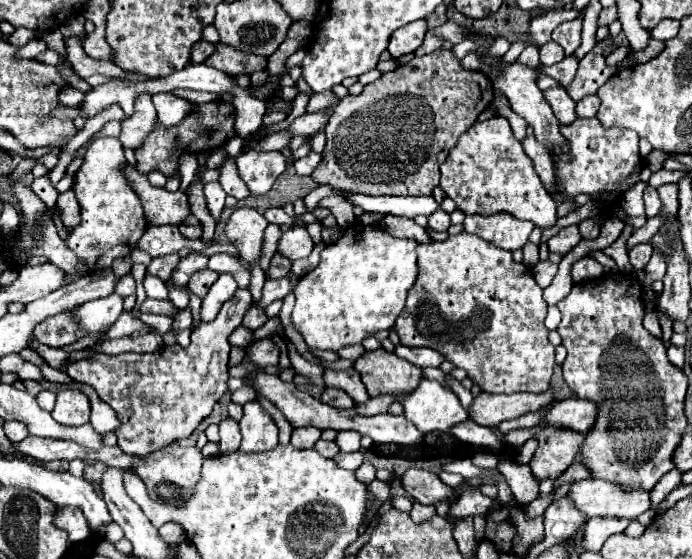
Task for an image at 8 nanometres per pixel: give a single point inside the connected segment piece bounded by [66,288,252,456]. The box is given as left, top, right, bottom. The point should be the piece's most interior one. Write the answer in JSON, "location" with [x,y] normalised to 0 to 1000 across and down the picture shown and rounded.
{"location":[231,710]}

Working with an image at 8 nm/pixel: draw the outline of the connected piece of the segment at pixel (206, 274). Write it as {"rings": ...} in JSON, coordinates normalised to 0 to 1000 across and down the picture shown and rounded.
{"rings":[[[295,479],[295,483],[283,487],[283,490],[275,497],[275,504],[272,504],[272,515],[275,515],[275,519],[283,526],[283,530],[295,533],[295,530],[301,526],[303,512],[312,504],[312,497],[315,497],[315,487],[306,487],[306,483]]]}

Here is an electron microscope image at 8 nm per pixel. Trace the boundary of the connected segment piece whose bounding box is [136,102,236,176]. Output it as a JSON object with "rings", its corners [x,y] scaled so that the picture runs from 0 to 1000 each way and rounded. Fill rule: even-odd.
{"rings":[[[301,182],[301,186],[289,186],[280,190],[277,200],[251,229],[237,233],[228,218],[223,236],[211,247],[208,261],[202,268],[197,268],[197,286],[199,297],[197,304],[211,311],[217,304],[231,304],[240,315],[257,308],[257,283],[251,283],[246,272],[257,268],[254,279],[260,279],[263,272],[295,272],[295,268],[306,268],[312,261],[321,261],[329,247],[338,243],[338,208],[341,197],[335,186],[324,186],[324,182]]]}

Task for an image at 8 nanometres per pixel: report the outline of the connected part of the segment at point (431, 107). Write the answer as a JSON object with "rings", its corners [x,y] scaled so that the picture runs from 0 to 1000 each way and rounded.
{"rings":[[[630,89],[624,97],[616,97],[616,100],[598,100],[590,114],[561,129],[561,132],[552,132],[543,147],[526,154],[523,168],[517,172],[500,172],[494,175],[486,190],[483,190],[483,200],[468,229],[471,236],[471,265],[465,272],[465,290],[460,293],[460,301],[451,308],[451,318],[460,326],[460,329],[477,329],[483,340],[494,340],[494,343],[526,343],[526,347],[572,347],[572,351],[607,351],[607,347],[624,347],[624,336],[633,333],[636,326],[636,293],[647,283],[647,272],[659,261],[659,250],[665,247],[665,236],[671,236],[671,229],[679,229],[688,211],[711,186],[714,179],[714,165],[711,165],[711,147],[705,143],[705,136],[694,125],[673,125],[665,107],[656,100],[653,89]]]}

